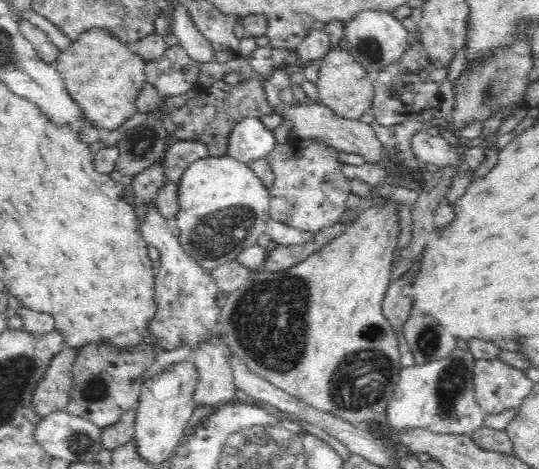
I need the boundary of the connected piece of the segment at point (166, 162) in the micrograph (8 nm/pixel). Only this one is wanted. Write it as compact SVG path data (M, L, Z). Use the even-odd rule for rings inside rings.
M172 139L162 157L166 180L178 183L191 162L207 156L208 149L203 142Z

